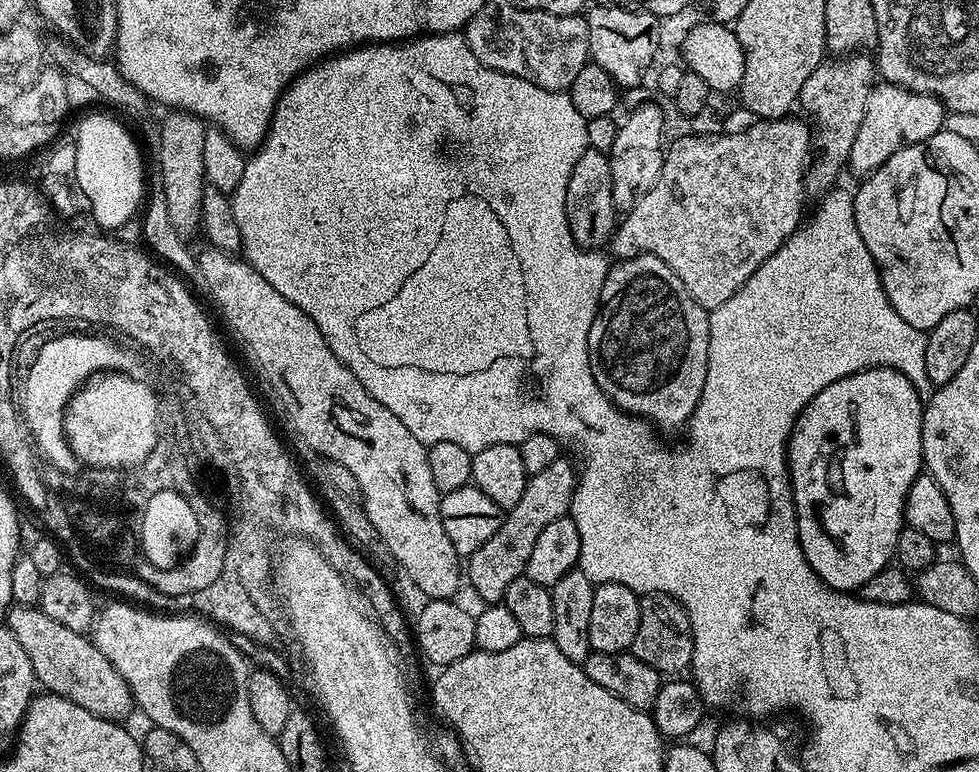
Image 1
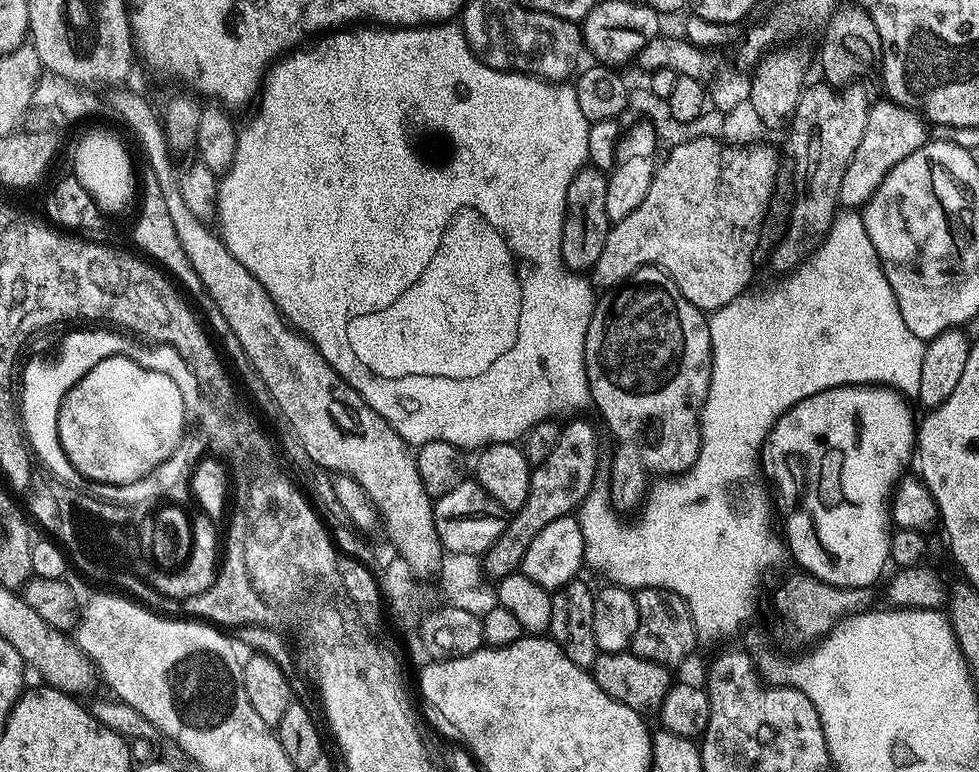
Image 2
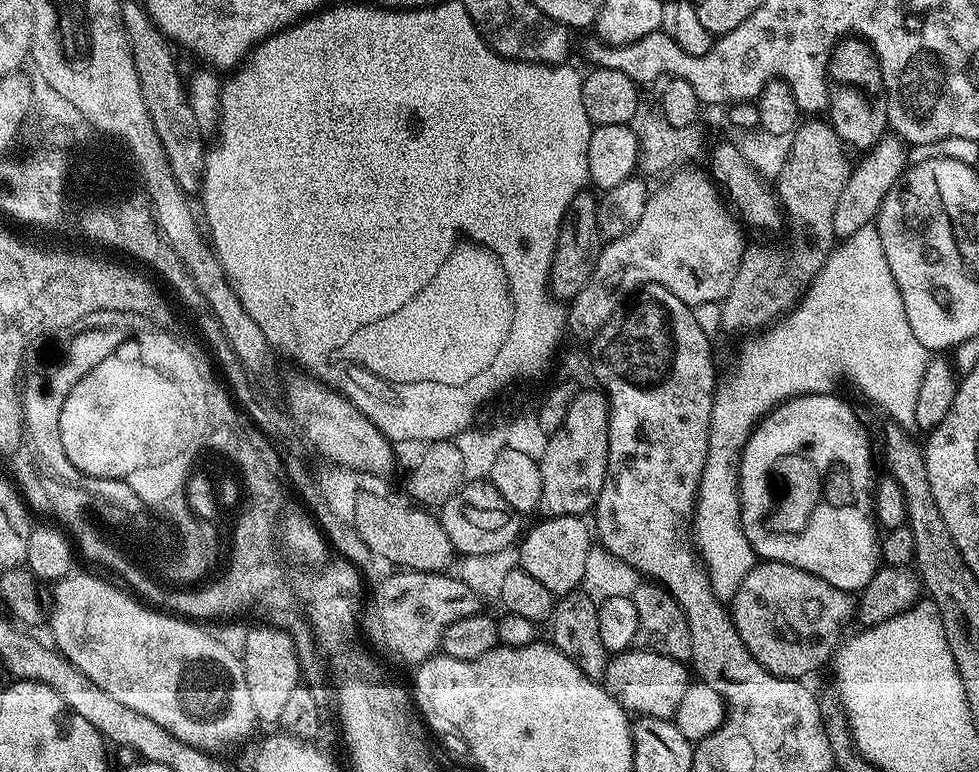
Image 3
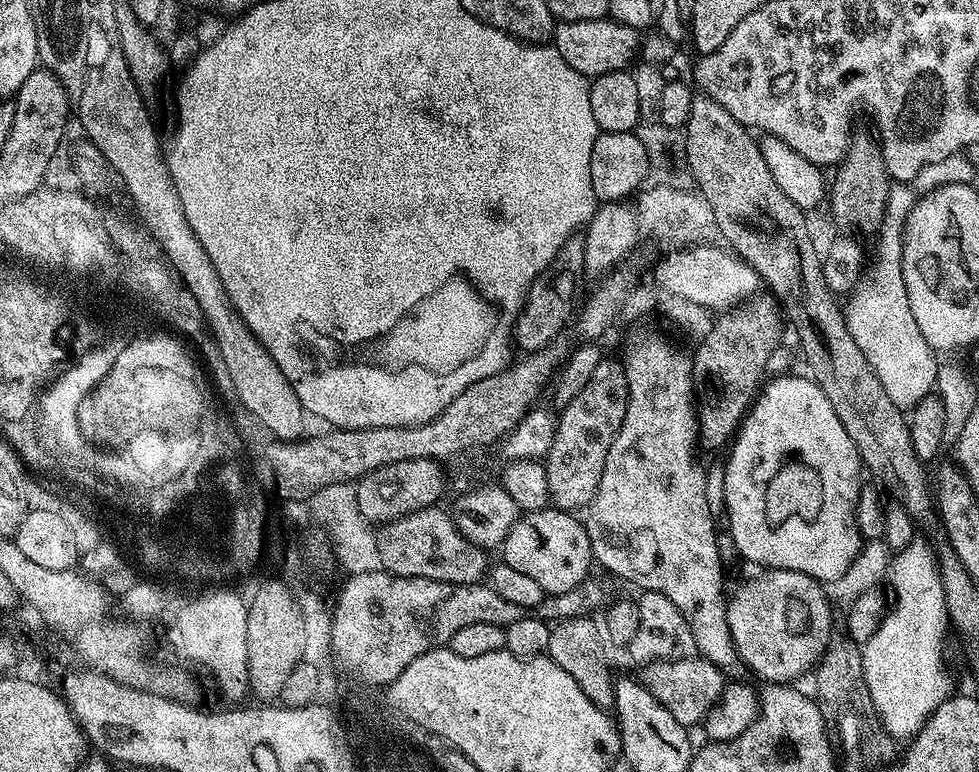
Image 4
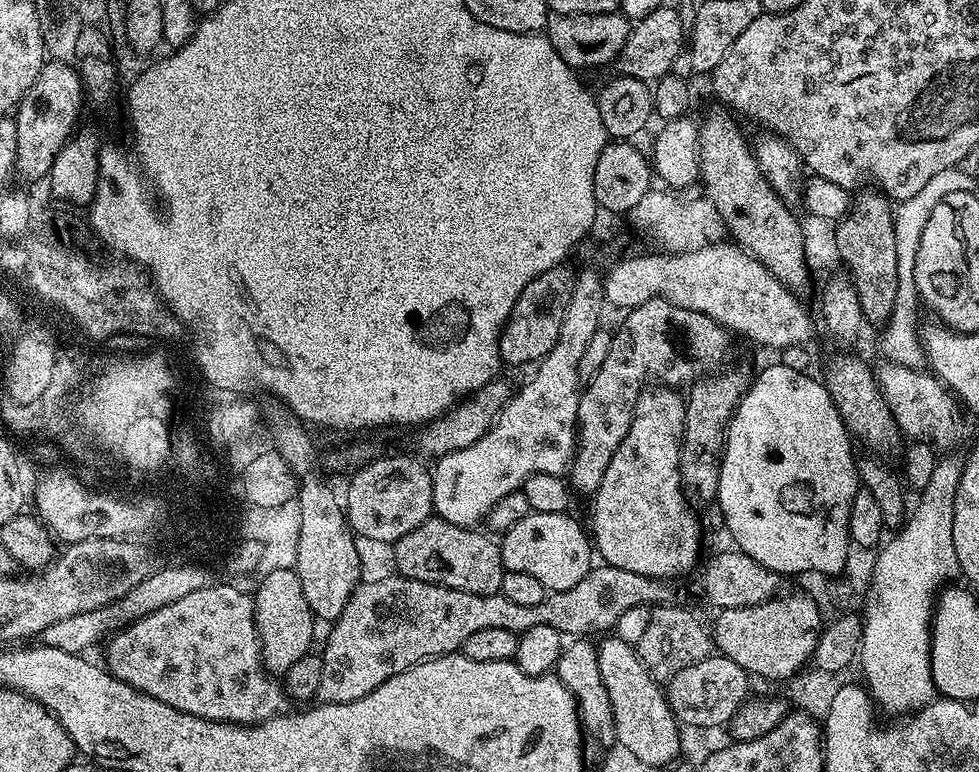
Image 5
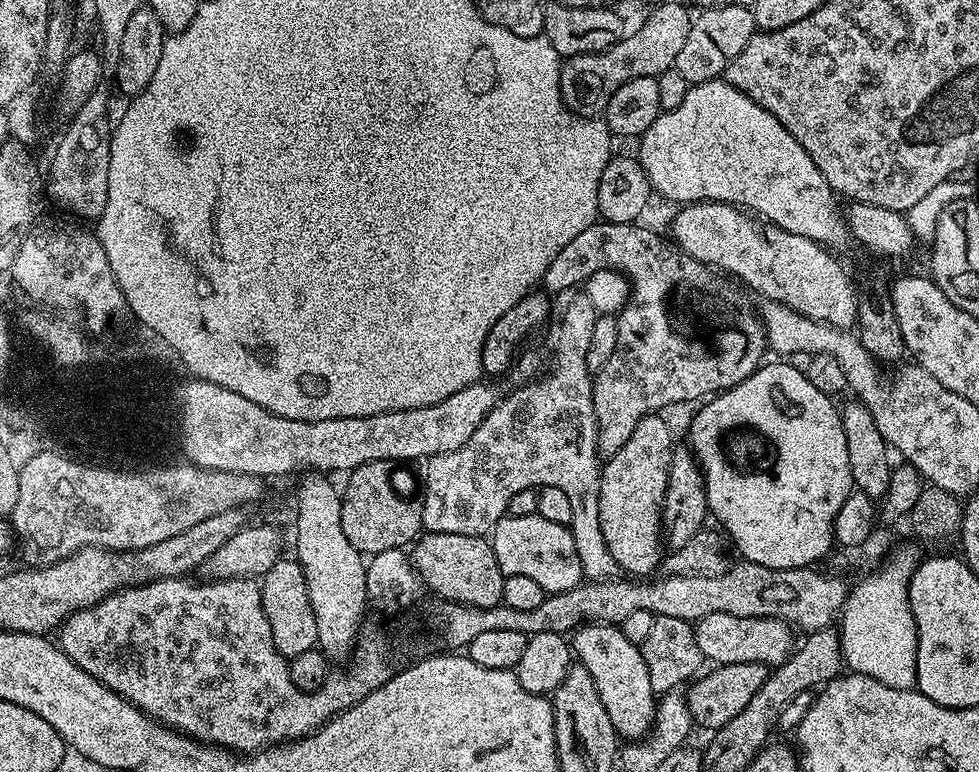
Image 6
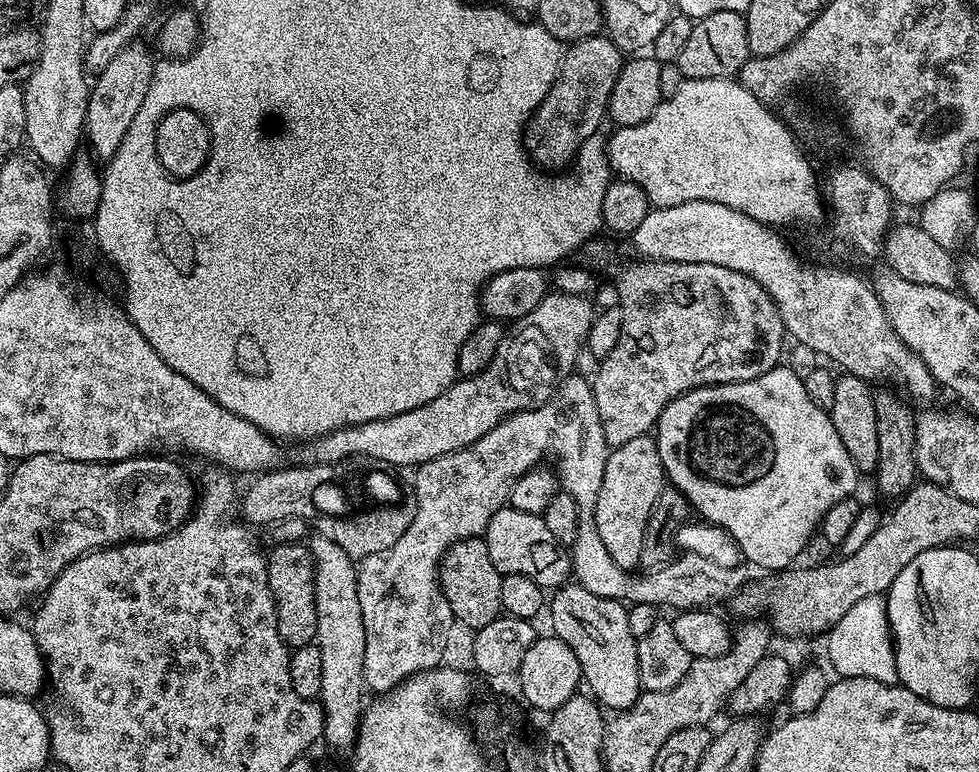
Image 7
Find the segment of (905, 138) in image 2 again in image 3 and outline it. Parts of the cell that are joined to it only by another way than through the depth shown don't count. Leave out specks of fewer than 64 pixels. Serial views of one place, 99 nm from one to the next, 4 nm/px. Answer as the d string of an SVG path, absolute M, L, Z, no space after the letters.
M885 135L865 156L864 161L849 173L848 181L845 182L845 188L839 195L838 206L834 213L834 234L836 240L844 242L856 232L862 230L862 226L873 223L880 215L880 207L890 194L892 188L901 183L902 177L909 167L908 160L909 149L903 140L895 135Z

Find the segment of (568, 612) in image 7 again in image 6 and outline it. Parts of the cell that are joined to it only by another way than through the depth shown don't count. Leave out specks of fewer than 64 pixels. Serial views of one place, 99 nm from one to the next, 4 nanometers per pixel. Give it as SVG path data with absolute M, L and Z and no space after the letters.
M589 622L576 629L570 640L570 648L575 659L582 666L586 666L590 678L594 678L594 686L602 698L602 706L606 706L606 714L610 714L610 722L617 737L628 742L636 742L647 737L652 730L652 721L656 719L658 696L650 686L650 673L646 671L646 662L640 653L640 645L630 642L630 638L626 638L626 634L622 634L615 624Z

